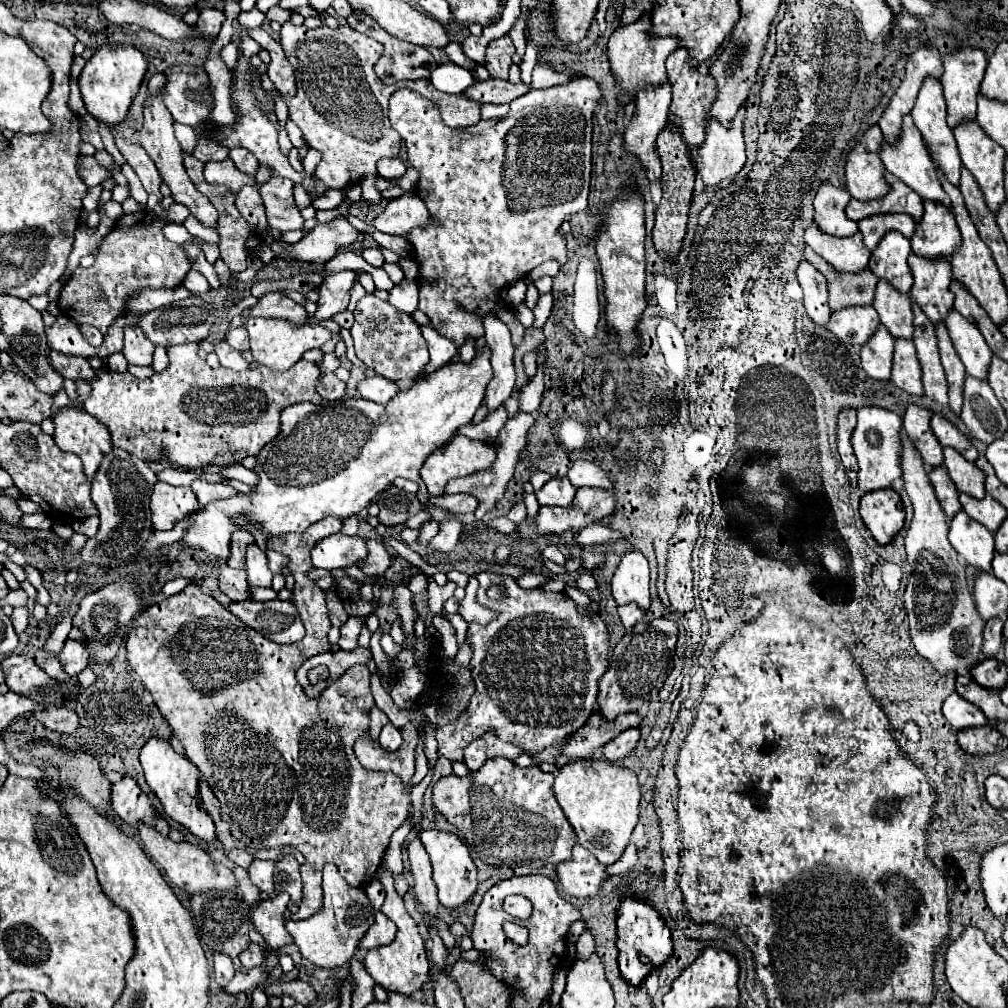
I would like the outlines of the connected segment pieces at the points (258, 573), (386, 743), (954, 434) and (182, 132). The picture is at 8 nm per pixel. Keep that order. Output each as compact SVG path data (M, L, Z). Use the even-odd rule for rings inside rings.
M250 545L246 551L246 567L248 567L248 583L252 587L272 587L272 571L268 567L268 559L266 553L256 547Z
M392 723L384 725L382 727L382 733L378 737L382 749L386 751L396 751L400 745L402 745L402 735L400 735L400 729L396 729Z
M934 413L932 417L932 431L938 437L938 441L944 447L954 447L958 453L962 453L968 461L976 461L978 449L972 445L972 441L954 425L950 423L942 413Z
M174 123L174 129L176 129L176 139L178 139L182 151L184 153L194 153L194 147L196 147L194 129L186 127L186 125L180 125L180 123Z

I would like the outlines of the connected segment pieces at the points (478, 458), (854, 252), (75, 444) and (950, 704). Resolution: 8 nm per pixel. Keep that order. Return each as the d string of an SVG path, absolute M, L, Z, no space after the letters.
M454 435L450 443L446 443L442 449L434 451L426 459L420 477L428 493L440 497L446 495L444 487L450 479L492 469L494 459L496 459L494 445Z
M810 223L804 231L804 241L838 271L858 273L868 267L870 251L862 241L860 231L850 237L832 237L822 233L816 223Z
M74 407L60 409L54 417L54 425L56 445L66 453L78 455L84 463L86 477L92 481L102 457L112 451L110 431L106 425L102 425L90 413L78 411Z
M952 693L944 701L942 711L944 711L944 717L948 719L948 723L952 725L952 731L956 731L956 733L962 729L988 725L986 715L982 715L982 711L978 711L978 707L974 707L972 703L966 703L966 699L962 699L958 693Z

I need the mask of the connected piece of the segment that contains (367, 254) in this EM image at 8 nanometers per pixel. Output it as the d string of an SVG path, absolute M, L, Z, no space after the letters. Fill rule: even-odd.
M376 247L364 249L364 251L362 251L362 257L364 257L372 267L382 267L382 265L384 265L384 255L382 255Z

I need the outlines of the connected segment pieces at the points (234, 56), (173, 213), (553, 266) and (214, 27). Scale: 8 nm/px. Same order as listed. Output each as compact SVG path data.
M228 43L226 47L220 49L220 59L224 61L226 67L234 67L234 63L238 61L238 49L234 43Z
M172 205L170 209L168 209L168 223L178 223L178 225L182 225L184 223L184 219L188 217L188 211L186 211L186 207L184 205Z
M547 261L533 269L529 276L533 281L538 280L539 278L543 276L550 276L554 278L560 269L560 264L557 261Z
M202 9L198 17L198 29L202 31L202 37L216 37L220 33L220 27L224 23L224 13L220 9Z

